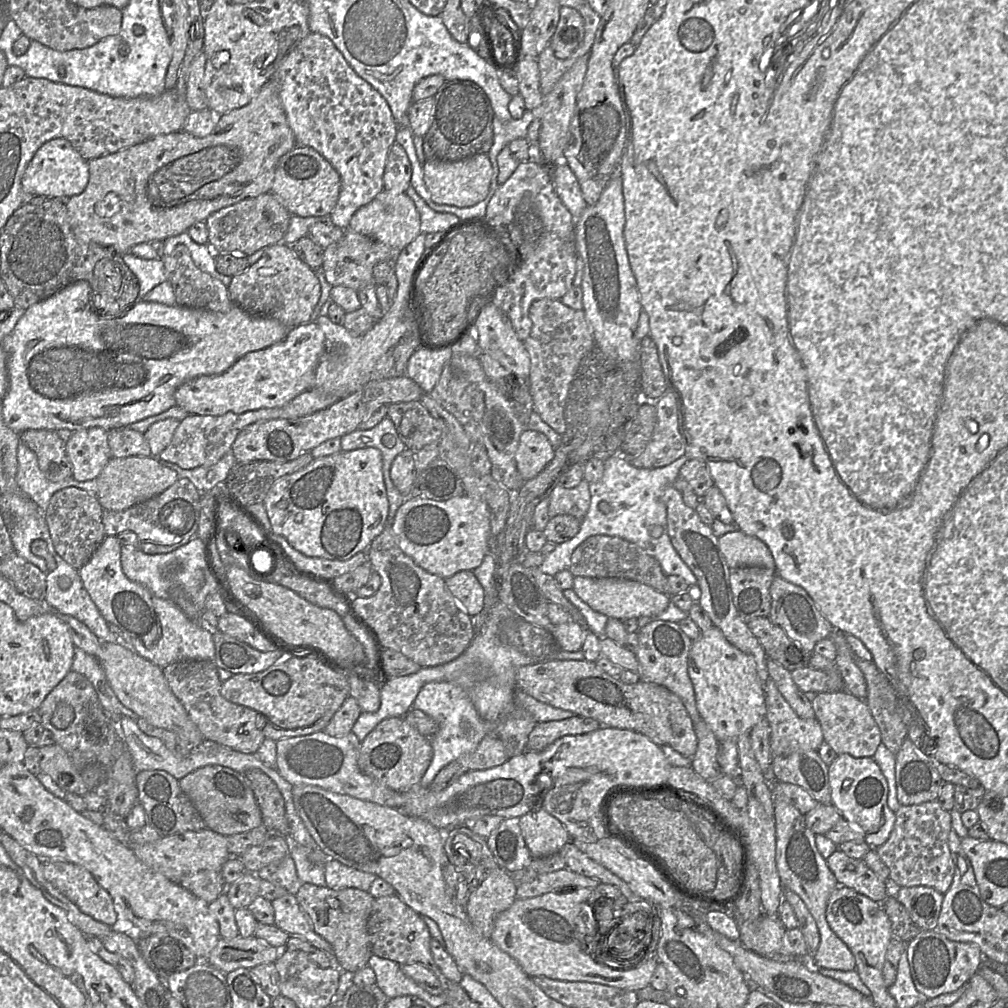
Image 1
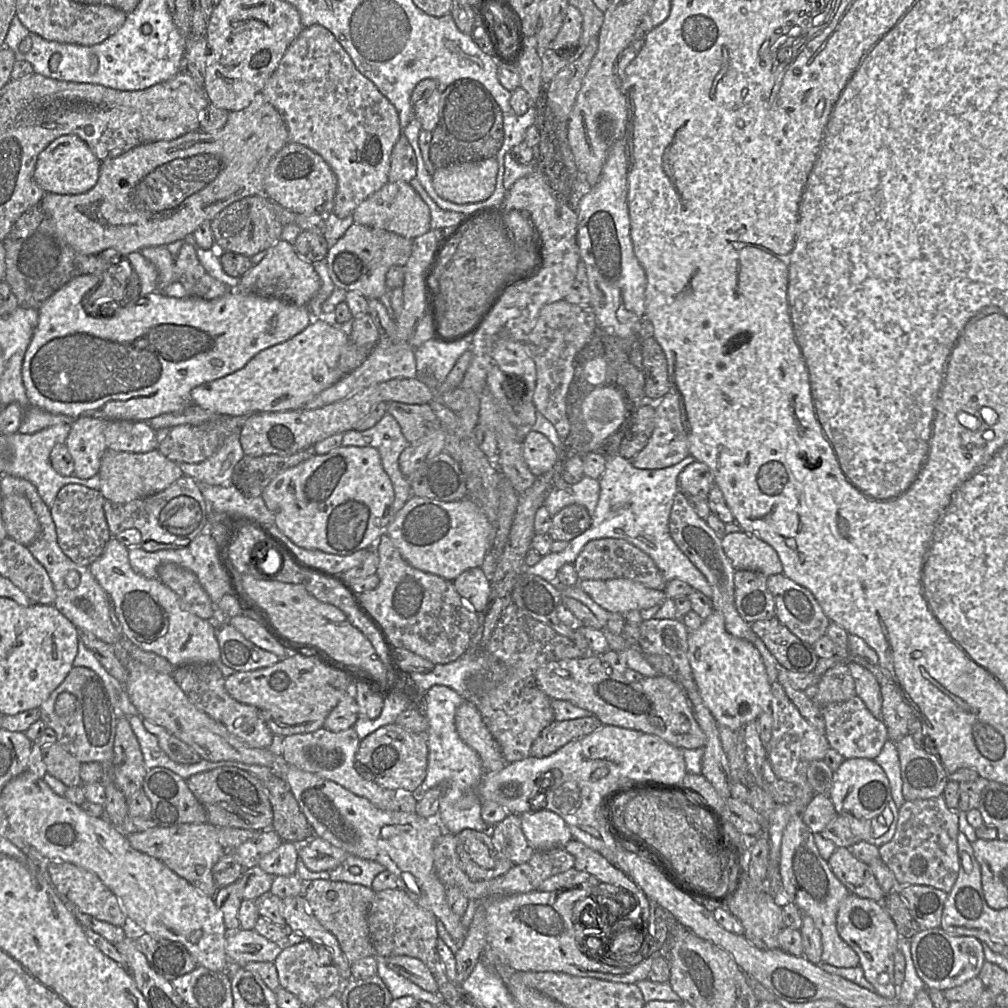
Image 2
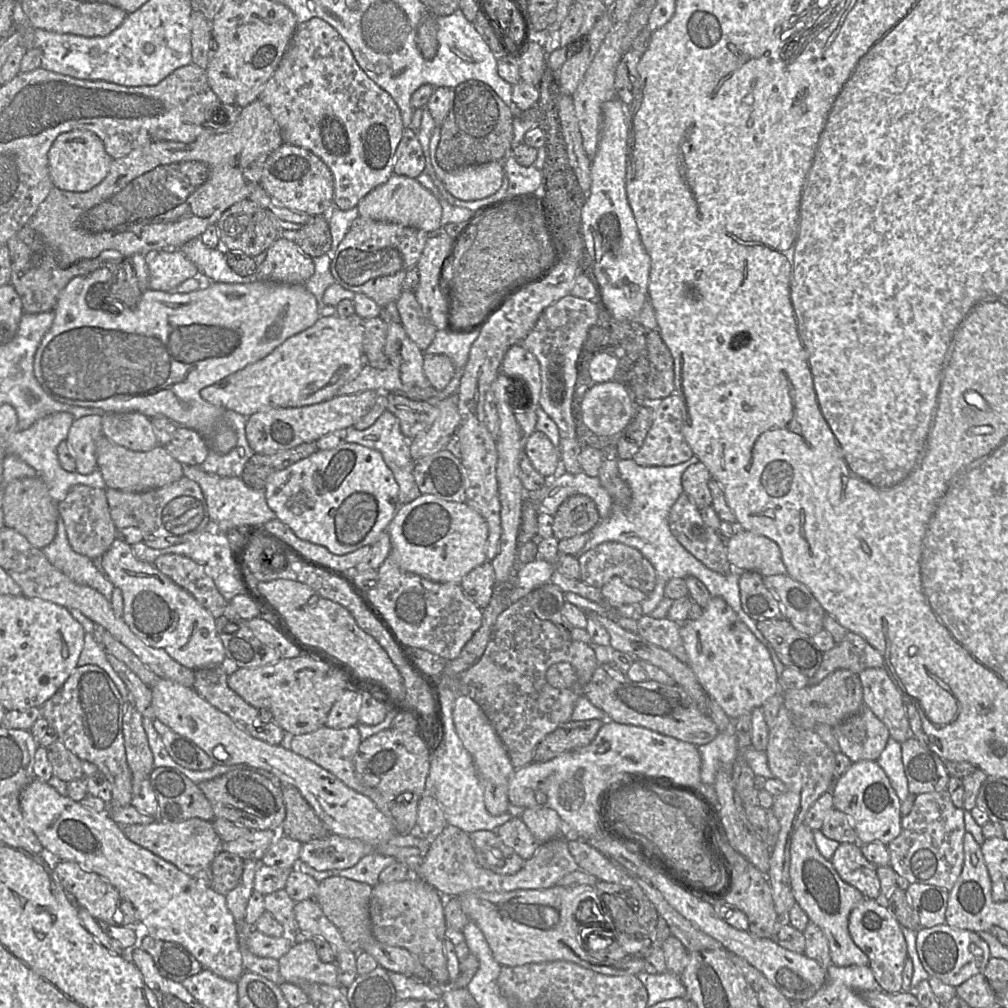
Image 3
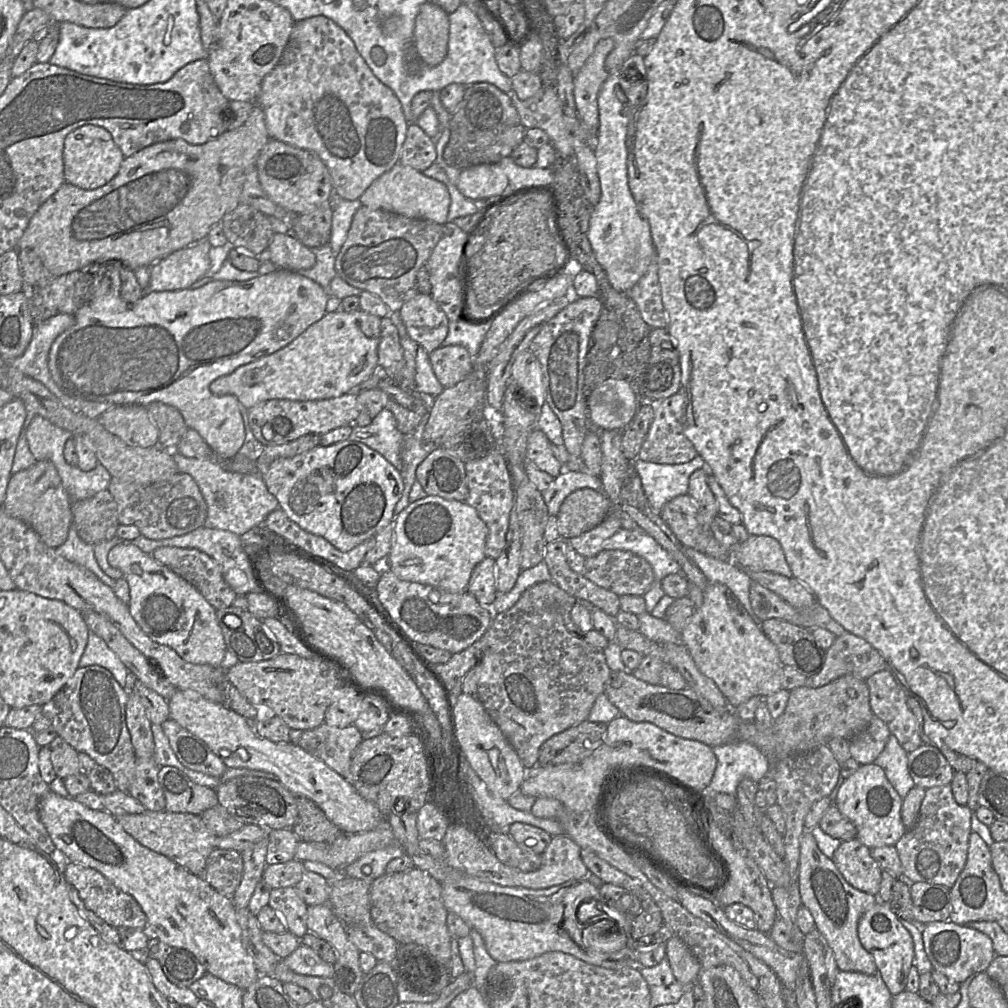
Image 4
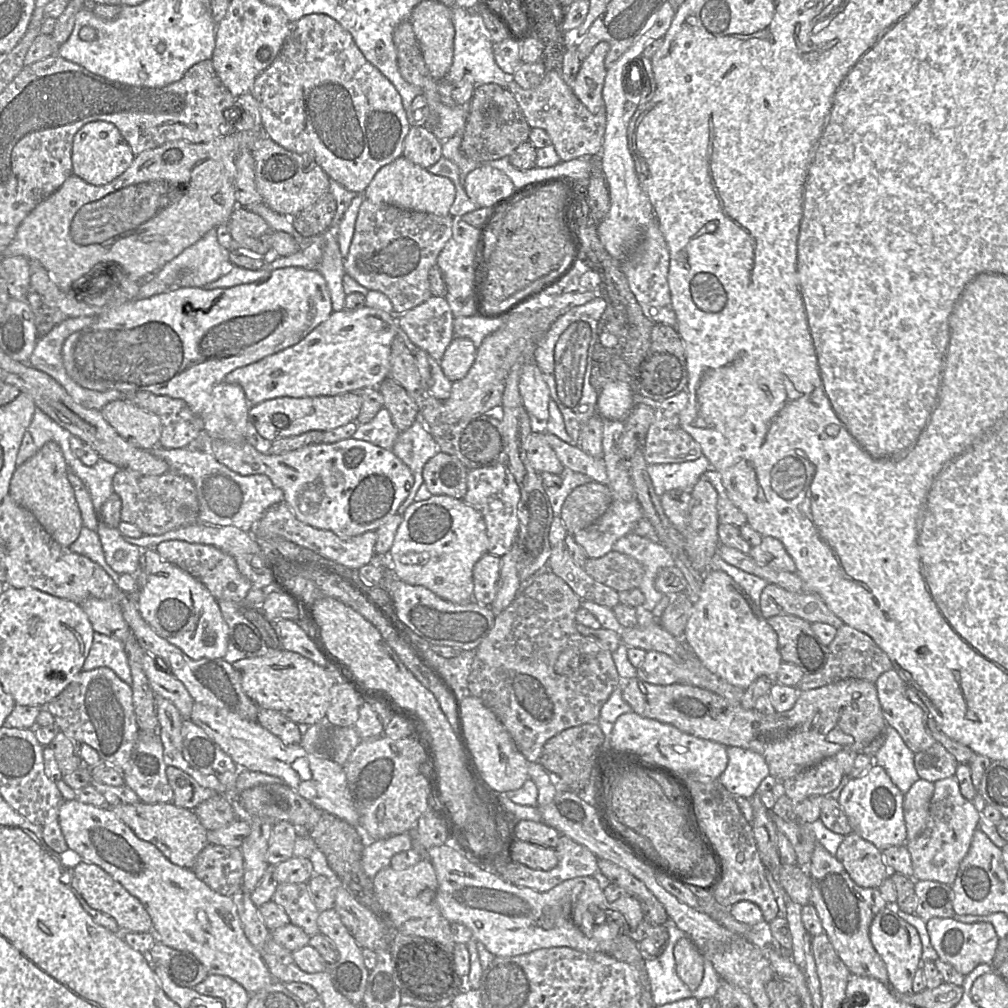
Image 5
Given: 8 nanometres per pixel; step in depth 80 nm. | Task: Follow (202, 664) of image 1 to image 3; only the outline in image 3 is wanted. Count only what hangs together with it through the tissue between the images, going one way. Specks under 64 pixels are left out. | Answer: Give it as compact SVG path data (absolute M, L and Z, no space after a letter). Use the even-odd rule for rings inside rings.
M220 666L199 668L194 670L192 689L213 707L229 716L240 730L268 744L280 745L285 731L273 720L271 712L262 708L257 709L248 704L229 688L227 678L228 675L225 674Z

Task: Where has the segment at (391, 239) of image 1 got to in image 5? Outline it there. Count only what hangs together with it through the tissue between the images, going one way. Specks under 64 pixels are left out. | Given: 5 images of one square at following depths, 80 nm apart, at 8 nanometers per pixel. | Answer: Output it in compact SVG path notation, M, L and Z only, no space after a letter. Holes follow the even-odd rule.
M401 155L375 174L364 190L363 197L373 203L386 203L407 210L446 216L455 199L455 193L451 180L431 174Z

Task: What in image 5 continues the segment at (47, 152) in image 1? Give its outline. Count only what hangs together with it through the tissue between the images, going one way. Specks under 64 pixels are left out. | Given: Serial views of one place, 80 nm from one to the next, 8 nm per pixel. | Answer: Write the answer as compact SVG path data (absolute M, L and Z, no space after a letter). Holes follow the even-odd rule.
M94 121L81 127L74 136L72 174L92 185L105 185L125 172L134 158L131 147L114 124Z

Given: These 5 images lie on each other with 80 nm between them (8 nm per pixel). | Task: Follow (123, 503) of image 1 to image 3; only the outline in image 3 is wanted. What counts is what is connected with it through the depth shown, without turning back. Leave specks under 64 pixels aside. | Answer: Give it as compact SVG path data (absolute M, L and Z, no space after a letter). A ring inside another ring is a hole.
M101 435L96 441L97 469L107 488L129 492L142 492L160 488L184 476L183 466L162 445L145 452L132 451L119 446Z

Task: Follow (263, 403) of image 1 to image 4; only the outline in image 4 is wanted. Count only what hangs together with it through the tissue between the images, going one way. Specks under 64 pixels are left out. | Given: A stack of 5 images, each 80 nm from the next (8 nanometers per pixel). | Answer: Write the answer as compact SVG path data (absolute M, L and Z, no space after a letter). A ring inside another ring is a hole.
M363 310L326 313L287 346L213 381L210 391L217 396L237 397L247 410L274 399L312 401L340 397L378 369L380 334L381 318Z

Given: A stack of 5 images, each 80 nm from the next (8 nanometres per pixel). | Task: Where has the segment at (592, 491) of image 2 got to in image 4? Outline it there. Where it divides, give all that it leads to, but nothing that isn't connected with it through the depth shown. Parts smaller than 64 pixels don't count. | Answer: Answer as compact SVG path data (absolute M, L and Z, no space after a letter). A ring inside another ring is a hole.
M564 470L561 472L560 475L554 478L549 487L542 491L549 514L556 516L563 500L573 491L585 487L603 491L598 476L581 471Z

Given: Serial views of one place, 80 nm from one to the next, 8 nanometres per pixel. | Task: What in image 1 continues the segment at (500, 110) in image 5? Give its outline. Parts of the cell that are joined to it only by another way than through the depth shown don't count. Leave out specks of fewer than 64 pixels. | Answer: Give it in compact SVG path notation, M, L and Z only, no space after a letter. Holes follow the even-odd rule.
M470 80L445 81L434 100L433 122L423 136L426 159L459 161L477 154L488 154L494 142L494 111L484 90Z

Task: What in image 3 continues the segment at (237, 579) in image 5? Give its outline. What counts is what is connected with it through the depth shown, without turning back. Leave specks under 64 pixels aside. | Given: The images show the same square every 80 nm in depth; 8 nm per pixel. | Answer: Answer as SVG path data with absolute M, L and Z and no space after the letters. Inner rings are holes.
M163 554L154 561L156 568L181 586L206 608L214 618L221 616L228 601L217 589L204 567L180 554Z

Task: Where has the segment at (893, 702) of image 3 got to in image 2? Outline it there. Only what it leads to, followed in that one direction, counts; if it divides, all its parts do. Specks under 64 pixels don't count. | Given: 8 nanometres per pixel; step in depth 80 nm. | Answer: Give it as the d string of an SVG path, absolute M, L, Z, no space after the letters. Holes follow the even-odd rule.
M851 662L847 666L855 682L856 695L862 699L870 712L881 720L882 696L876 677L857 663Z

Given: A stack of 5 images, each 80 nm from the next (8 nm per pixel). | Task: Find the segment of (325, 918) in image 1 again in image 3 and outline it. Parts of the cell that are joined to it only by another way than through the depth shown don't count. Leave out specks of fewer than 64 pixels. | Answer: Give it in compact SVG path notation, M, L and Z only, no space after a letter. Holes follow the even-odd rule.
M332 876L319 882L314 899L320 905L325 916L338 928L349 948L359 953L372 939L369 903L372 893L369 884L341 876Z

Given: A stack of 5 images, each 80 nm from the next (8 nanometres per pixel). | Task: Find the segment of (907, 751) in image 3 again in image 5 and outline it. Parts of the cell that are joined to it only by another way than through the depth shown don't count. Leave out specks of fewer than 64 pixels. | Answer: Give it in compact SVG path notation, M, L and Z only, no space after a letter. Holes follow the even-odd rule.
M935 743L914 756L919 778L933 783L954 776L958 764L954 756L940 743Z

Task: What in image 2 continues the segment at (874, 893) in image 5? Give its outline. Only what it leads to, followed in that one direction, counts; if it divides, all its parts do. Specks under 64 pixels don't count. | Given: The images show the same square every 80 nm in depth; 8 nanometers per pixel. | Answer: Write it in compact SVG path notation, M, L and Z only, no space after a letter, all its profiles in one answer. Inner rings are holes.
M802 815L792 817L784 829L779 871L784 889L784 901L777 900L777 903L780 907L789 902L794 903L803 914L813 919L821 933L822 962L835 967L859 966L857 953L841 938L836 927L839 906L850 891L834 875L828 862L821 857L813 833L804 823Z

